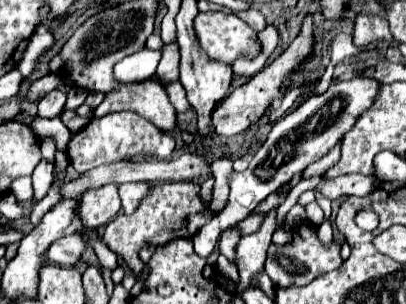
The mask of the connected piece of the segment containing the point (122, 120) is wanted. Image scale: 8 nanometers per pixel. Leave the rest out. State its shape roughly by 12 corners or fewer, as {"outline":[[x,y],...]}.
{"outline":[[133,111],[93,117],[67,155],[85,173],[135,157],[169,159],[175,139]]}

